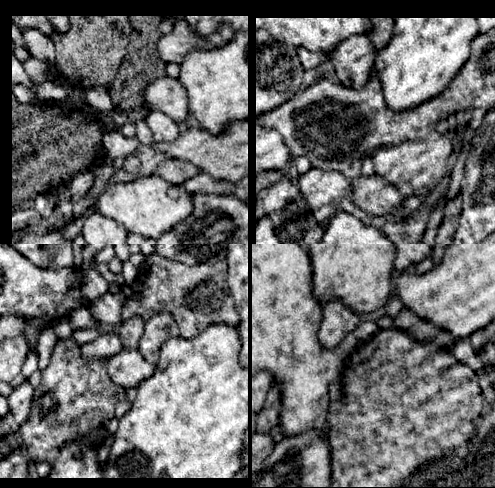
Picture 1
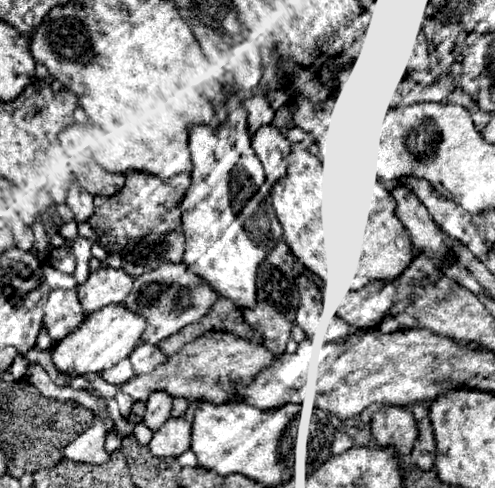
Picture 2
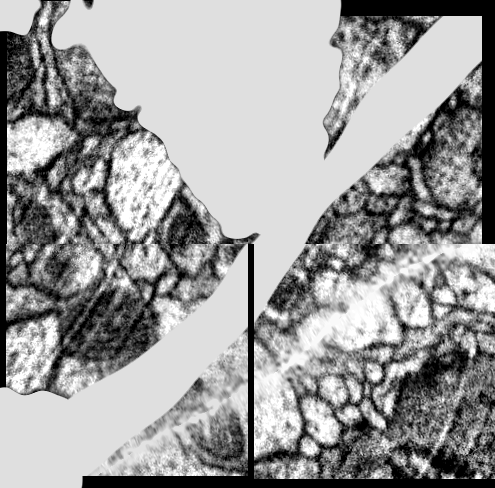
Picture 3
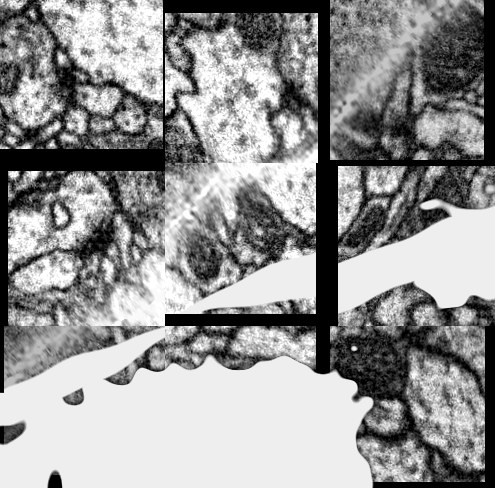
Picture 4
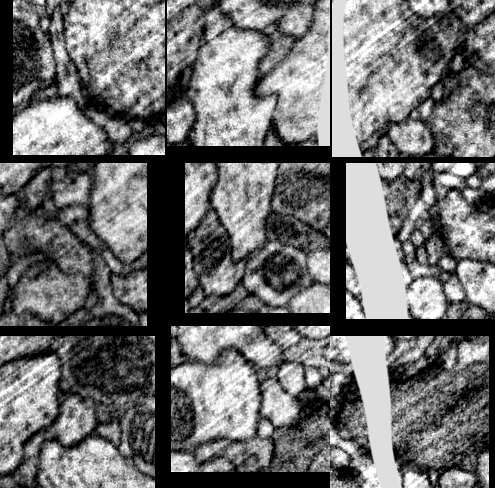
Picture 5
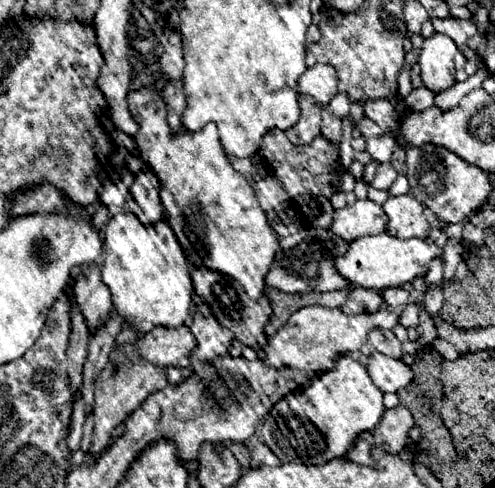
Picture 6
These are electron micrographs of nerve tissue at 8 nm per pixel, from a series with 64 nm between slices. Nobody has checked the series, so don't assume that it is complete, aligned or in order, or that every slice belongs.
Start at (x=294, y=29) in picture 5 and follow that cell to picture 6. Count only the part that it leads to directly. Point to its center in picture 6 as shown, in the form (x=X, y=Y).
(x=173, y=61)

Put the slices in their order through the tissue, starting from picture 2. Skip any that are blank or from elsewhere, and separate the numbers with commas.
2, 6, 1, 5, 3, 4

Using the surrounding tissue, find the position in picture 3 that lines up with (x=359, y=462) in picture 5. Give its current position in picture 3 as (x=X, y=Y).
(x=419, y=465)

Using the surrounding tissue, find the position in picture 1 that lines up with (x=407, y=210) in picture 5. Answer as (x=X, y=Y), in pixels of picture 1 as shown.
(x=134, y=293)

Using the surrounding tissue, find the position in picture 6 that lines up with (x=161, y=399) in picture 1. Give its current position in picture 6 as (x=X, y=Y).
(x=280, y=60)

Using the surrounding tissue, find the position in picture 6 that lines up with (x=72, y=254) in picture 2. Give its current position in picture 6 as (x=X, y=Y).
(x=370, y=173)

